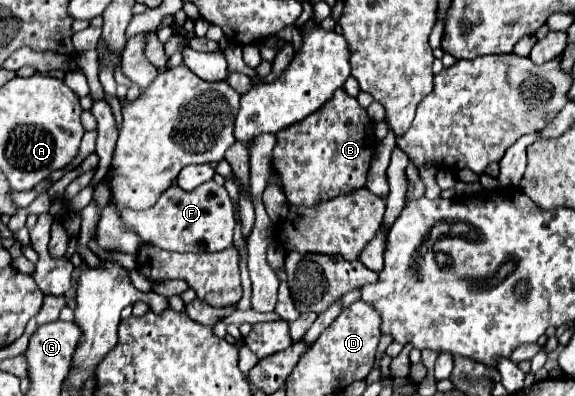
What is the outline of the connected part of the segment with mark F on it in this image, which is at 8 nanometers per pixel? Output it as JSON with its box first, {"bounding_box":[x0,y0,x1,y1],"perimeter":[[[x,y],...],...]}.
{"bounding_box":[124,180,232,252],"perimeter":[[[208,180],[200,184],[196,190],[186,192],[180,186],[170,186],[152,210],[144,210],[140,214],[124,214],[136,232],[146,244],[154,244],[168,252],[220,252],[232,246],[232,202],[224,186]]]}

